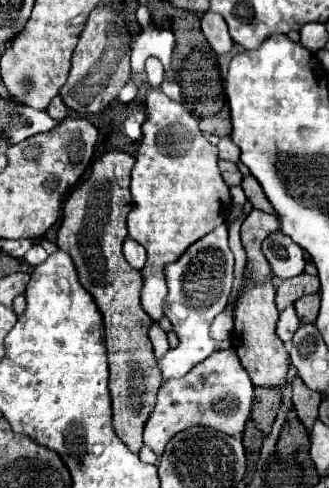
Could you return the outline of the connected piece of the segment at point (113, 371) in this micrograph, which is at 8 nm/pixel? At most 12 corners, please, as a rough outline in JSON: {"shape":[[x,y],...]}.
{"shape":[[134,157],[96,159],[58,247],[104,317],[114,431],[134,453],[162,377],[122,255]]}

